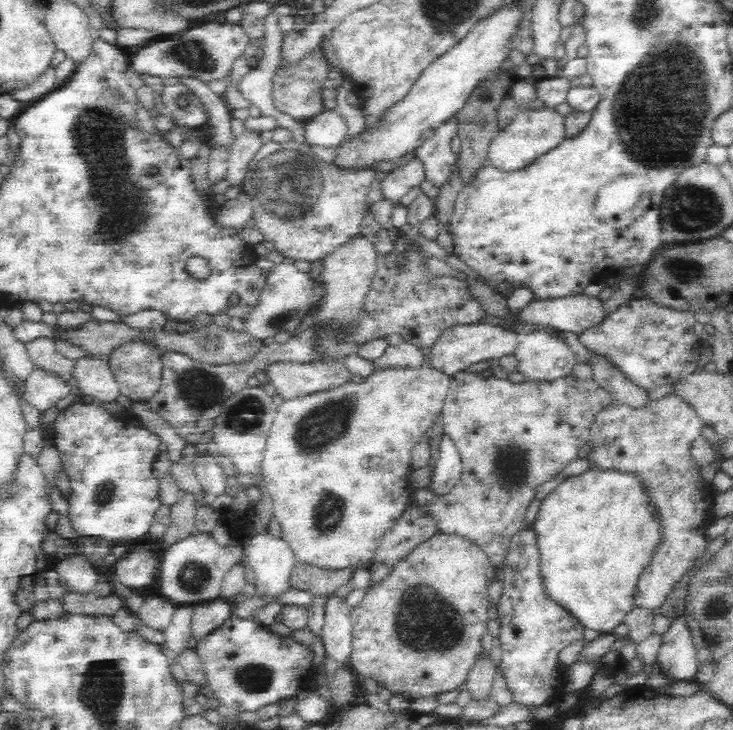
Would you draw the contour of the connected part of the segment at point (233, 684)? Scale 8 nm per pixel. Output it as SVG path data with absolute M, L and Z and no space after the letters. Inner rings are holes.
M228 616L227 619L204 638L198 641L195 652L202 662L206 677L212 690L211 695L218 698L233 711L255 711L266 704L280 703L285 699L294 698L302 688L302 678L312 676L314 666L314 650L289 634L277 634L266 626L254 623L252 618L236 618Z

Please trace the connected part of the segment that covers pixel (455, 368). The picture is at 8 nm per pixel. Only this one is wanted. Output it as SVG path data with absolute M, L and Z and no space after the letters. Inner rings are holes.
M488 320L466 324L456 323L442 332L431 347L432 356L429 364L450 376L464 371L471 364L500 359L506 355L514 354L519 342L519 334L509 327L492 325Z

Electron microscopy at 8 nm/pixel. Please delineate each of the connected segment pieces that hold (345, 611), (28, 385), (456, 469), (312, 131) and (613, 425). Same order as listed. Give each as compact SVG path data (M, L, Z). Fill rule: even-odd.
M330 595L325 606L325 621L320 637L326 654L338 664L349 666L353 650L353 628L349 617L349 605L345 600Z
M35 369L25 380L25 388L20 397L21 403L42 414L56 406L56 402L62 396L70 395L71 389L60 378Z
M446 436L437 444L434 472L430 475L427 486L432 496L442 497L449 494L460 480L462 463L460 453Z
M325 109L302 121L302 138L311 147L335 147L346 135L346 122L334 109Z
M666 394L666 396L662 396L662 398L652 399L648 397L648 402L645 402L642 406L631 406L626 402L619 402L618 400L613 399L608 406L604 406L598 414L594 415L592 424L590 424L590 427L588 428L587 446L589 449L586 453L585 461L589 470L601 470L602 472L610 470L619 472L620 474L631 474L635 480L638 481L645 498L648 499L650 513L652 513L652 517L655 518L658 525L658 534L660 536L660 538L658 538L658 544L652 548L650 558L648 558L647 563L642 567L642 570L640 570L635 582L635 587L632 593L632 600L634 601L635 607L646 608L646 610L657 609L664 602L664 599L668 594L672 592L674 584L680 582L680 580L688 574L688 570L692 570L692 568L696 567L698 560L708 552L708 544L712 542L712 538L706 536L706 532L708 532L710 525L717 519L715 515L716 496L713 488L714 486L711 481L708 481L708 479L704 477L703 471L701 470L701 464L692 457L691 453L696 438L703 434L705 434L704 424L701 422L701 418L698 414L684 400L682 400L682 398L672 394Z

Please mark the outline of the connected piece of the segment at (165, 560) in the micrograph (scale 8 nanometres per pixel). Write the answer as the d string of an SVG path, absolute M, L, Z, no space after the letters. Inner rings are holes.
M196 531L164 549L160 560L157 560L151 593L169 599L178 606L195 606L202 604L204 600L214 601L219 598L219 588L225 572L240 563L242 558L242 544L238 541L232 540L228 545L222 546L211 534Z

